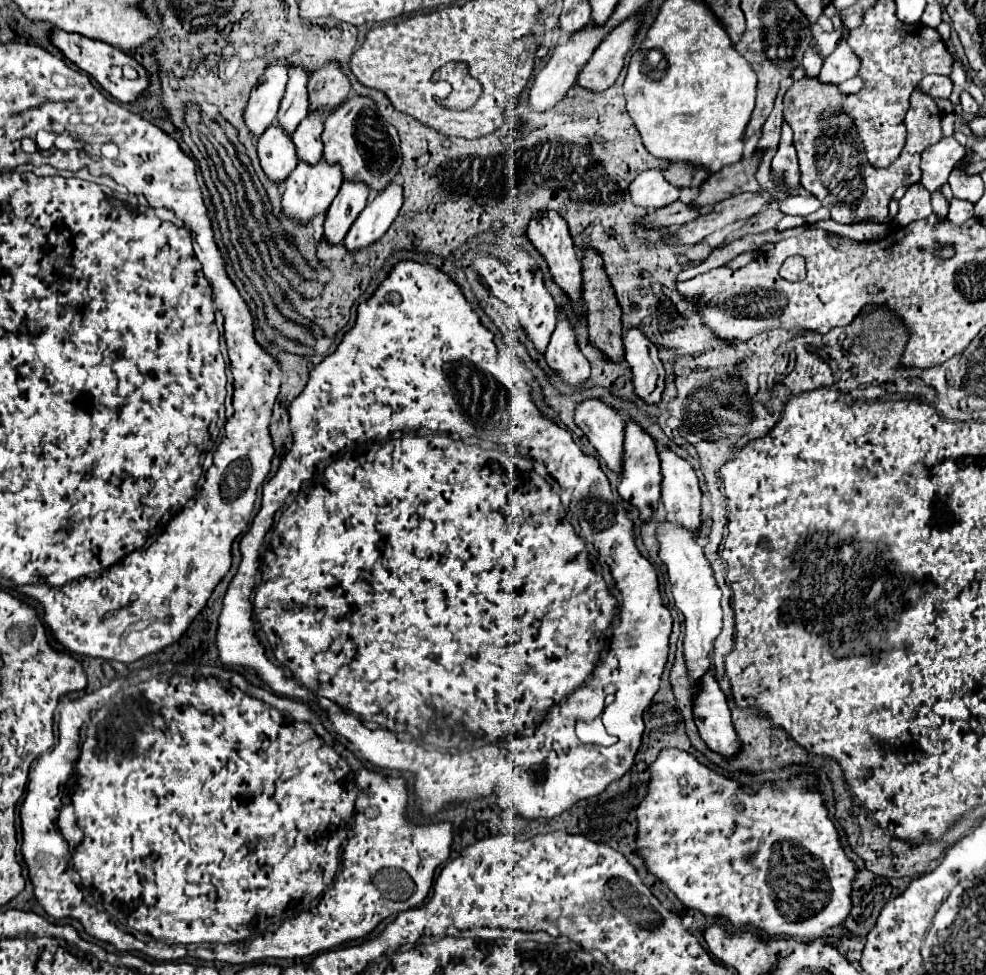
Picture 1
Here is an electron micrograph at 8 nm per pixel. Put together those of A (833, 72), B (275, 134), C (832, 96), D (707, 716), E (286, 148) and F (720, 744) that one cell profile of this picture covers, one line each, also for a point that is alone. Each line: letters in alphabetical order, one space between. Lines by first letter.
A
B E
C
D F

